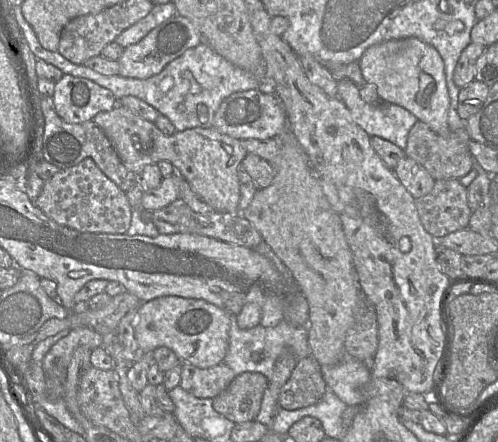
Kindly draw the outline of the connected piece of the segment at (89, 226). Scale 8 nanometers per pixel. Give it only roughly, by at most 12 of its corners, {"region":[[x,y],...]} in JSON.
{"region":[[92,158],[60,169],[35,205],[80,232],[126,234],[126,193]]}

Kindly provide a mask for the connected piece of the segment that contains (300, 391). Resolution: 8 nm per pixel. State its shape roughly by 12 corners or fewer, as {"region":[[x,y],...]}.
{"region":[[313,355],[297,362],[282,387],[280,408],[318,403],[327,388]]}

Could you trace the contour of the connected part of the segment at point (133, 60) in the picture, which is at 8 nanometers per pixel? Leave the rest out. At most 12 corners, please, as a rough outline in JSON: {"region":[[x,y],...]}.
{"region":[[176,14],[124,48],[118,75],[159,74],[205,41]]}

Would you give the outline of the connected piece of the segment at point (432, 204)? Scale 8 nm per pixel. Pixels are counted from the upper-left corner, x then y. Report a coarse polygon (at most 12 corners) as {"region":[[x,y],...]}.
{"region":[[459,179],[435,180],[415,199],[435,239],[467,228],[472,214]]}

